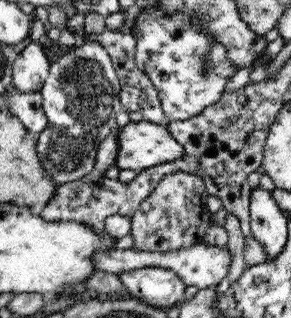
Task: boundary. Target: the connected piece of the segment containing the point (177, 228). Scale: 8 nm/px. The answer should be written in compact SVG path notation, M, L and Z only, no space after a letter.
M176 171L164 176L131 215L130 234L134 237L132 249L165 253L200 243L206 229L211 225L211 214L206 206L208 196L205 182L198 174Z

